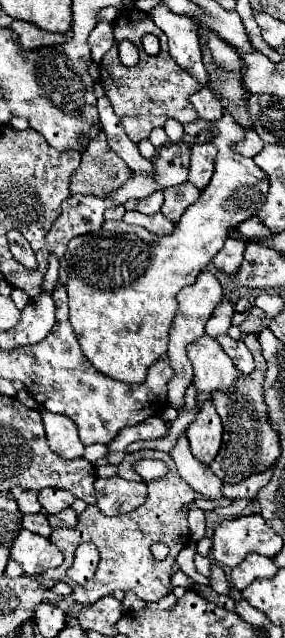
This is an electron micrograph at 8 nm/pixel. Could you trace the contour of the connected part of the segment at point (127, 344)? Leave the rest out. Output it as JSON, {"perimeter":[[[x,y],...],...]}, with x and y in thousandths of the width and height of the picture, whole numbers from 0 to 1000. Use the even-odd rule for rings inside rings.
{"perimeter":[[[782,172],[782,185],[754,191],[691,188],[677,201],[684,201],[684,210],[705,204],[740,207],[747,226],[761,229],[768,241],[754,248],[754,270],[733,292],[705,298],[698,313],[677,317],[649,329],[607,367],[558,373],[558,379],[537,386],[516,386],[481,370],[361,367],[361,361],[347,361],[333,367],[256,373],[235,386],[228,408],[235,408],[235,426],[242,426],[235,461],[242,461],[249,511],[277,530],[284,549],[305,558],[305,564],[326,567],[326,574],[347,583],[361,583],[368,589],[396,596],[425,596],[446,602],[488,602],[509,596],[516,577],[586,552],[593,517],[628,480],[621,458],[642,448],[663,448],[684,442],[691,429],[747,408],[761,392],[782,389],[804,364],[832,357],[853,345],[881,342],[923,323],[937,310],[937,298],[944,298],[937,273],[923,273],[909,260],[895,260],[888,248],[839,245],[839,238],[825,238],[825,229],[853,223],[867,204],[853,204],[839,191],[825,191],[804,172]]]}

